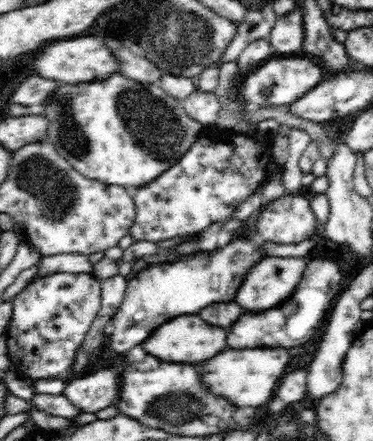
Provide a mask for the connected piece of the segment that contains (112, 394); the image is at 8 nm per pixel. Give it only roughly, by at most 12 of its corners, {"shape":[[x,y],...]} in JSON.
{"shape":[[110,369],[73,379],[61,393],[76,409],[114,405]]}

